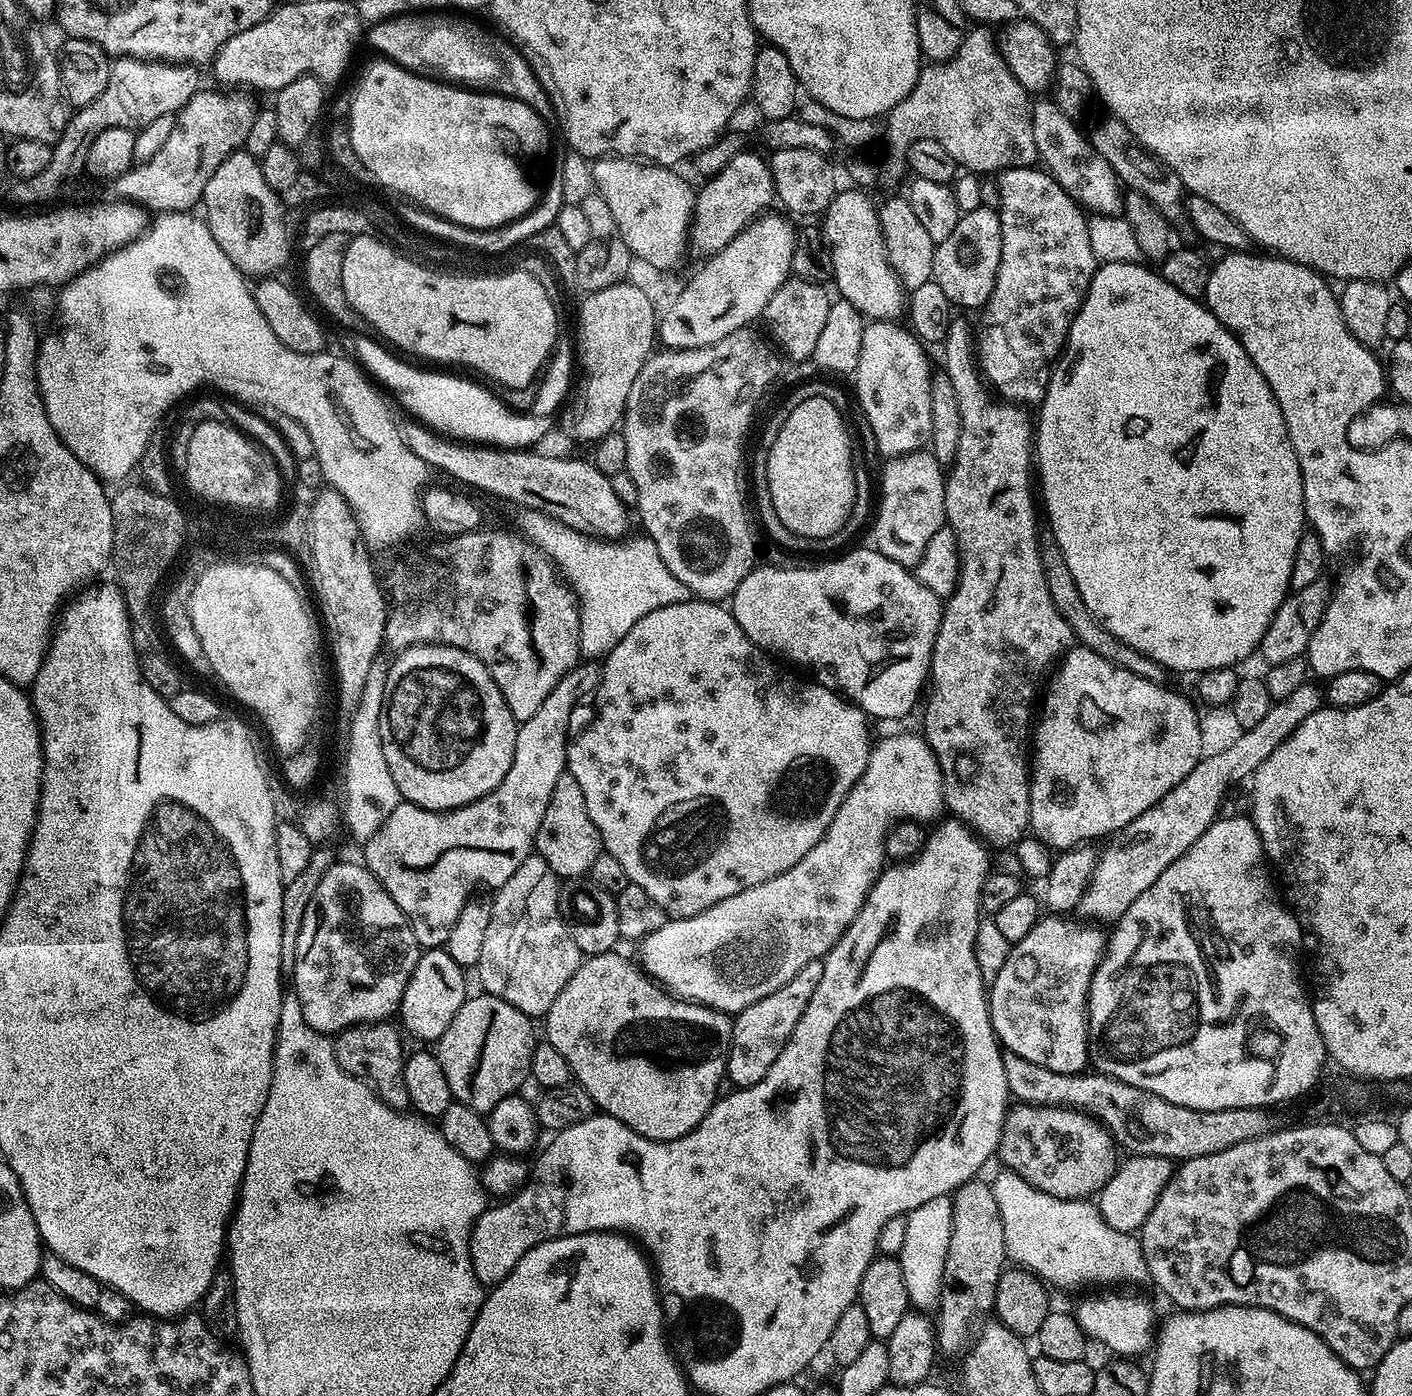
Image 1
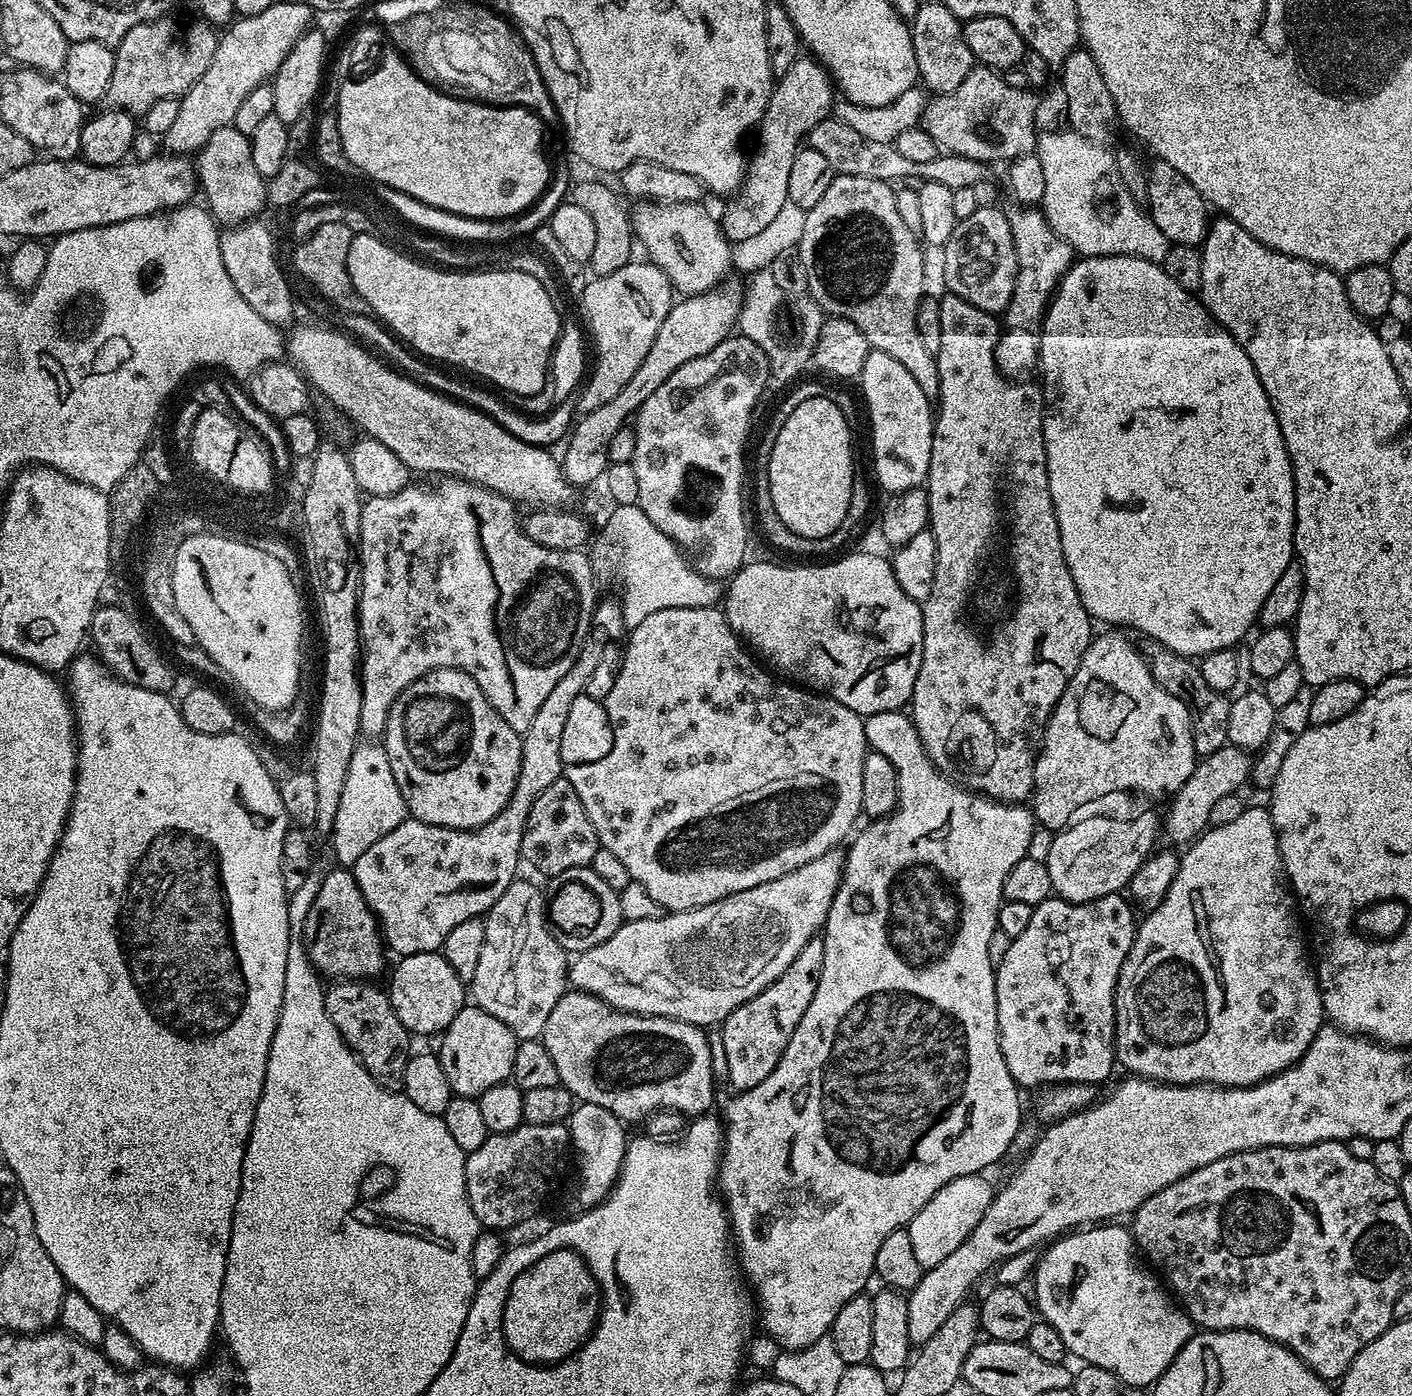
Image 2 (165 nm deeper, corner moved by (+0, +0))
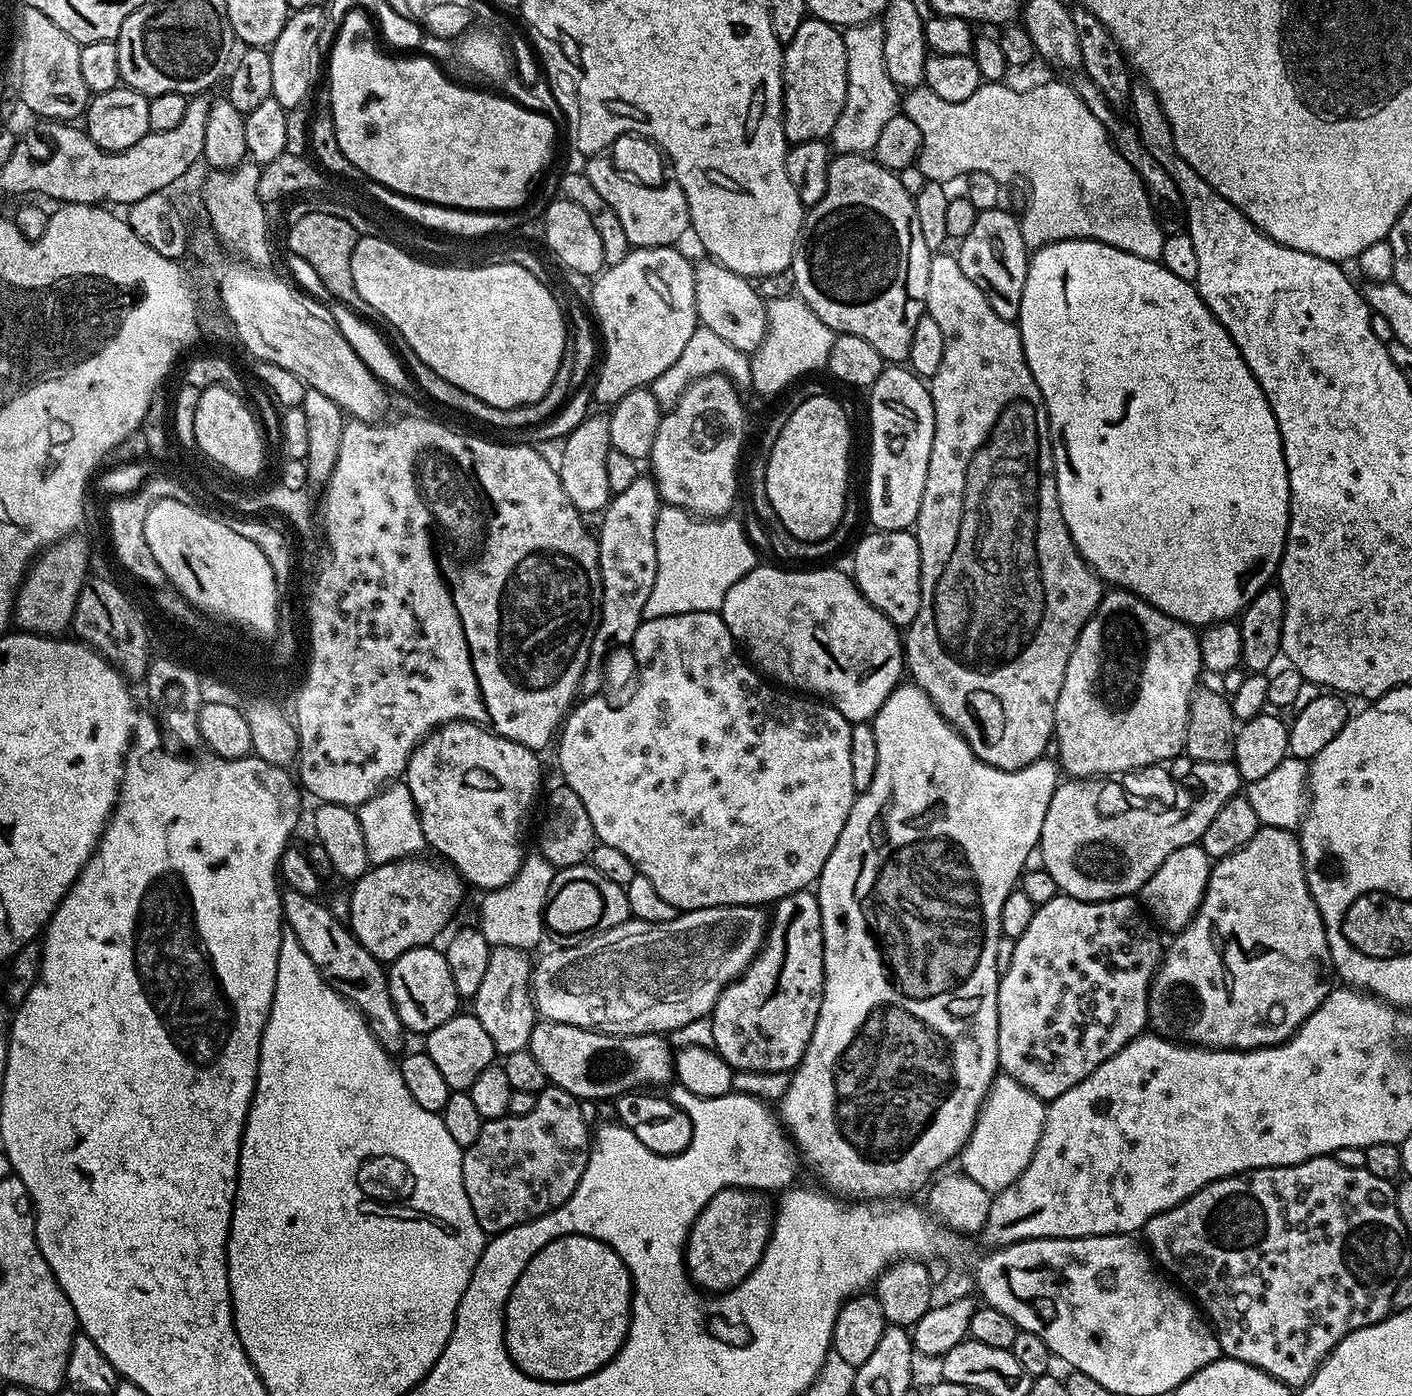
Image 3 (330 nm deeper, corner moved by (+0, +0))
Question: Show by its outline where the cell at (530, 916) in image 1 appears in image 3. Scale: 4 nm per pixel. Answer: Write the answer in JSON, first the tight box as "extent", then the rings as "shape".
{"extent":[470,948,538,1057],"shape":[[[493,948],[482,986],[478,986],[478,994],[470,1000],[471,1011],[478,1022],[482,1022],[486,1034],[490,1034],[490,1042],[494,1042],[494,1050],[501,1057],[527,1048],[532,1028],[538,1022],[530,991],[534,964],[531,959],[528,961],[528,956],[529,953],[522,948]]]}

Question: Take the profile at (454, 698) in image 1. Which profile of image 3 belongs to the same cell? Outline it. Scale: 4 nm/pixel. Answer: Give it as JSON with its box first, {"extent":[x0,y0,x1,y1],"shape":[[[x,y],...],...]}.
{"extent":[406,720,541,890],"shape":[[[451,720],[449,724],[441,724],[412,751],[406,769],[406,783],[410,794],[413,795],[417,814],[420,816],[421,832],[425,836],[427,847],[431,850],[433,848],[437,852],[437,854],[435,853],[437,857],[443,858],[451,867],[455,868],[460,873],[460,879],[471,887],[473,884],[474,887],[480,888],[479,890],[501,888],[512,881],[514,874],[518,874],[526,855],[526,848],[520,845],[520,839],[524,836],[524,819],[527,818],[528,811],[531,810],[532,803],[535,802],[536,795],[540,792],[540,759],[541,757],[537,753],[532,752],[526,746],[522,746],[518,742],[510,742],[510,738],[502,738],[491,728],[482,724],[474,724],[471,720]]]}

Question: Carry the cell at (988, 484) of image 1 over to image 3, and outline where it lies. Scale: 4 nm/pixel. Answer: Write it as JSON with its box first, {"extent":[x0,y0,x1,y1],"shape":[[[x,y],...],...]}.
{"extent":[902,254,1106,770],"shape":[[[944,254],[933,255],[930,262],[930,282],[926,282],[924,302],[926,315],[938,322],[938,327],[946,338],[946,354],[942,354],[942,366],[938,366],[938,374],[930,378],[934,406],[934,442],[930,446],[926,490],[922,490],[922,506],[918,506],[918,518],[914,525],[920,551],[922,602],[918,606],[914,622],[907,625],[906,635],[902,640],[904,659],[911,683],[928,695],[930,702],[934,702],[939,712],[951,722],[978,759],[998,770],[1018,770],[1041,759],[1047,753],[1044,751],[1047,748],[1049,751],[1053,743],[1058,694],[1066,678],[1066,662],[1070,662],[1070,654],[1078,642],[1078,634],[1082,634],[1086,622],[1096,613],[1106,588],[1096,571],[1080,556],[1062,518],[1052,457],[1052,436],[1048,432],[1048,411],[1044,405],[1042,390],[1038,390],[1034,374],[1030,374],[1030,366],[1022,350],[1019,327],[1013,321],[998,318],[998,314],[994,314],[994,306],[990,306],[986,294],[982,294],[982,290],[978,290],[978,286],[974,286],[974,282],[970,282],[966,274],[962,274],[962,266],[955,255],[940,255]]]}

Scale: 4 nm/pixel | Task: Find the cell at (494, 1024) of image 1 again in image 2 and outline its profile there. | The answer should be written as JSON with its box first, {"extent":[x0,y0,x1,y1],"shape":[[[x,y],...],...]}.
{"extent":[438,1006,518,1098],"shape":[[[465,1006],[454,1018],[454,1022],[450,1022],[450,1026],[444,1029],[442,1039],[444,1041],[438,1047],[438,1055],[455,1095],[479,1098],[483,1092],[490,1090],[490,1086],[498,1086],[511,1077],[518,1041],[510,1026],[506,1026],[506,1022],[498,1022],[494,1014],[486,1014],[486,1010],[475,1006]]]}

